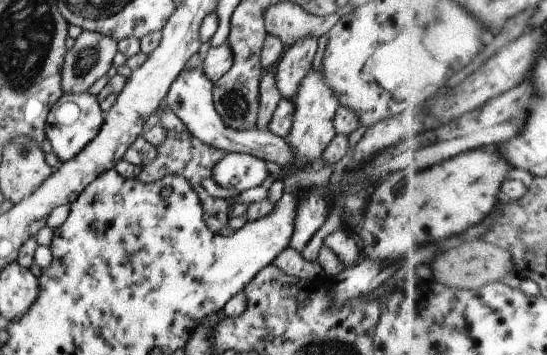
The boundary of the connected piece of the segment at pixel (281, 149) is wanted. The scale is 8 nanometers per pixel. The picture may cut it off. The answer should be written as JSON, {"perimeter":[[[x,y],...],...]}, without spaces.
{"perimeter":[[[200,67],[189,71],[182,71],[170,84],[165,95],[166,105],[172,113],[185,125],[191,136],[199,139],[203,144],[225,152],[245,153],[263,161],[272,161],[276,165],[285,166],[293,160],[293,154],[286,142],[266,130],[252,128],[249,130],[235,130],[228,127],[214,109],[211,98],[213,83],[202,73]]]}

